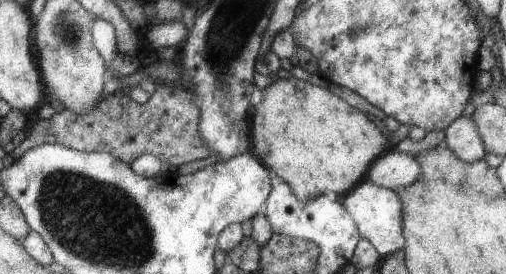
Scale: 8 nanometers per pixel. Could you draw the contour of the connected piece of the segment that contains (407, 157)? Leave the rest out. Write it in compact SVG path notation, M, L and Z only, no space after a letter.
M387 151L369 167L368 180L391 190L408 187L418 179L422 179L420 163L410 153Z

